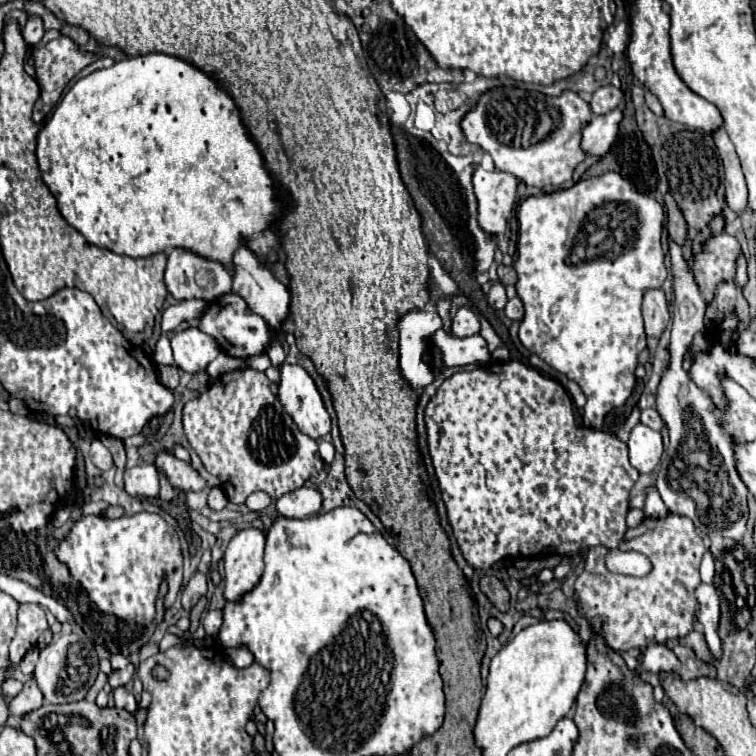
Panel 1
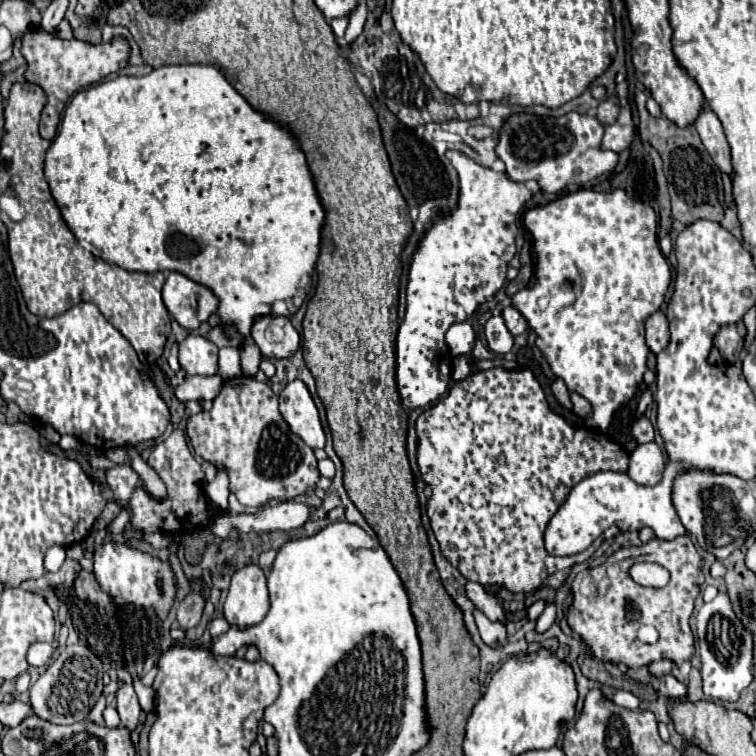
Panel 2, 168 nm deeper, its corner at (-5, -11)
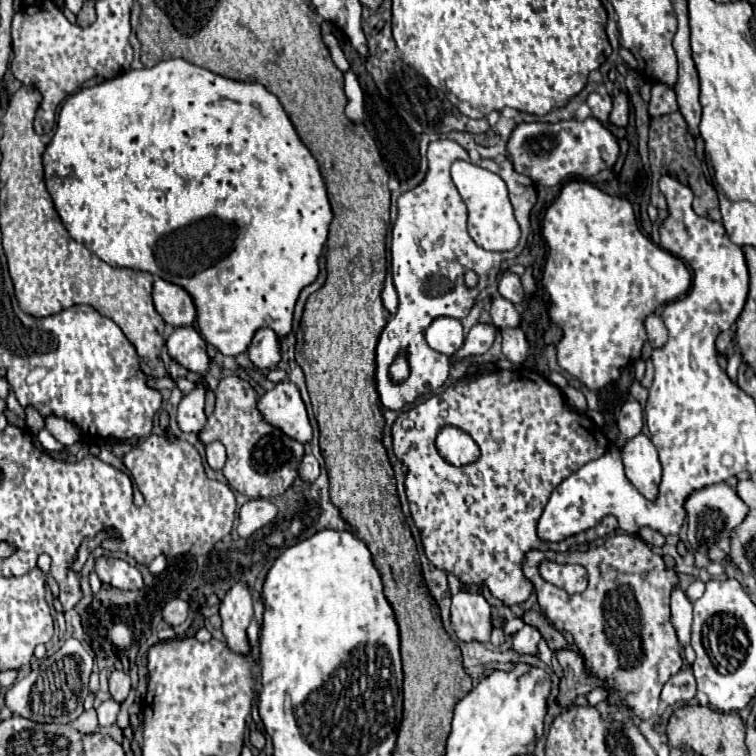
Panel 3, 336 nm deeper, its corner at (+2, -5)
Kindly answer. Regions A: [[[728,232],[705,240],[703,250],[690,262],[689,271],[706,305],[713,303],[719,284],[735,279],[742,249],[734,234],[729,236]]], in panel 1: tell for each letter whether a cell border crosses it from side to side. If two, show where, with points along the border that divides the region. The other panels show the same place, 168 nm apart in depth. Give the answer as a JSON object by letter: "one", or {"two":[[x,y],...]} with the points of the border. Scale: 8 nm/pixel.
{"A":"one"}

